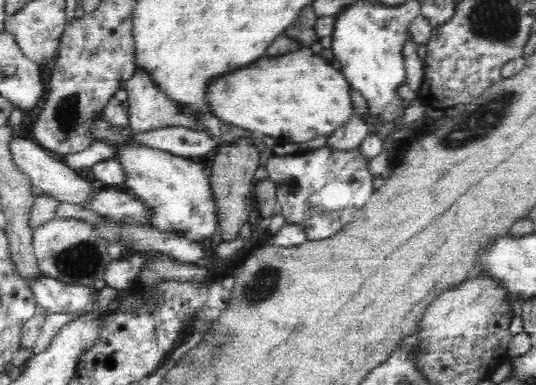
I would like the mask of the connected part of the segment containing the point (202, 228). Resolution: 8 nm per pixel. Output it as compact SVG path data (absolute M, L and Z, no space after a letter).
M99 119L99 128L95 128L95 141L109 141L109 143L115 143L115 145L123 145L118 150L118 159L119 162L123 165L123 168L126 170L126 173L128 174L126 184L123 187L123 189L126 189L126 191L130 192L139 202L143 203L143 207L147 209L147 214L149 214L150 222L154 225L155 228L159 229L166 229L167 232L179 232L182 233L183 236L187 237L189 240L203 240L204 242L208 240L209 236L213 234L213 232L218 230L218 205L217 200L215 200L214 197L214 191L213 188L211 188L211 183L208 175L205 175L206 167L200 162L200 160L193 160L193 159L187 159L183 158L182 156L175 156L174 154L171 154L170 152L163 152L159 149L152 149L147 146L143 145L134 145L132 142L132 138L129 138L133 136L130 134L130 130L121 130L121 132L118 132L118 130L112 130L106 122L103 121L103 119Z

